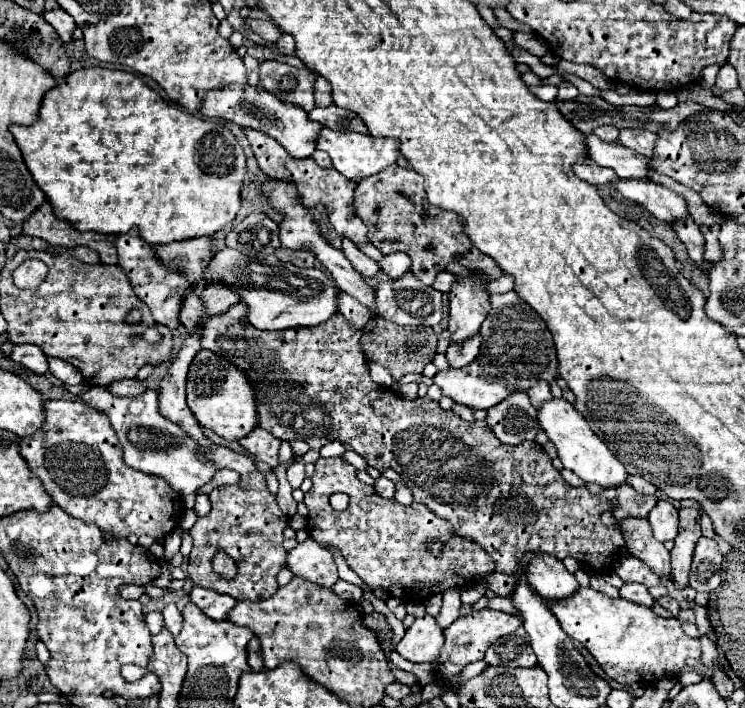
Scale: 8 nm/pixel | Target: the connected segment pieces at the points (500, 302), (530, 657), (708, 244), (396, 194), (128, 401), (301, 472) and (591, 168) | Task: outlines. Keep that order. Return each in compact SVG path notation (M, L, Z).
M515 291L491 295L491 309L481 325L481 349L475 361L463 369L445 369L435 375L435 385L455 403L473 409L489 409L515 391L527 391L533 381L557 383L557 355L545 321L517 297Z
M511 635L511 637L503 637L503 639L495 641L485 653L487 665L505 665L505 667L537 665L537 657L535 657L533 649L529 649L527 641L529 639L521 639L519 635Z
M715 225L709 229L709 233L705 233L705 257L709 261L721 261L723 259L723 247L719 245L719 233L721 233L721 227Z
M389 165L381 173L361 179L355 191L355 213L365 221L369 229L369 241L385 255L403 251L411 257L411 273L423 281L423 285L433 285L437 273L447 269L451 263L459 263L473 273L483 273L487 279L497 279L503 275L501 267L485 253L481 253L461 229L461 219L455 213L443 211L427 201L423 177L413 169L403 169L399 165Z
M91 387L91 391L83 395L83 403L107 413L123 447L123 459L129 467L165 477L165 481L169 481L173 489L183 495L197 493L199 487L209 483L217 473L217 465L201 461L197 441L189 437L179 423L173 423L161 415L155 391L147 389L137 397L115 397L107 391L107 387Z
M293 463L289 469L287 469L287 479L291 483L293 489L299 489L301 481L305 479L305 469L303 469L303 463Z
M593 161L589 163L575 163L573 171L579 179L591 183L591 185L611 185L617 181L617 173L609 167L601 167Z

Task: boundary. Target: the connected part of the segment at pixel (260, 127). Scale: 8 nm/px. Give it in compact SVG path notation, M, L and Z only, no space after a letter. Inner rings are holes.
M227 85L227 87L221 87L221 89L213 89L205 95L201 113L205 117L221 117L225 121L237 123L239 127L261 131L261 133L273 137L277 143L281 143L285 147L285 151L291 157L297 157L297 159L313 155L313 151L317 149L317 137L325 129L325 125L321 125L317 121L311 121L301 107L279 101L273 93L269 93L261 85L257 85L257 87Z

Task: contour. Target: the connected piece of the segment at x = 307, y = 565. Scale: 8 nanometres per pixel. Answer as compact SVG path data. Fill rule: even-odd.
M311 537L289 551L287 565L291 567L293 575L301 575L321 587L333 587L339 581L337 565L331 553Z

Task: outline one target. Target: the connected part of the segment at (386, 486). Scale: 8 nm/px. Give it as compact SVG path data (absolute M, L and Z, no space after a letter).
M381 477L381 479L375 481L375 493L381 495L381 497L391 497L393 499L395 497L395 483L391 479Z

